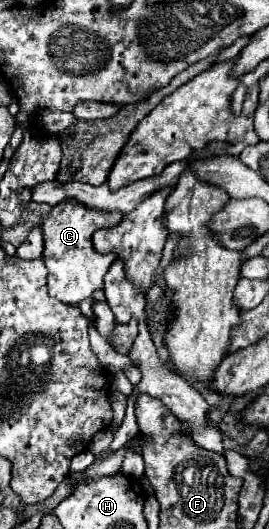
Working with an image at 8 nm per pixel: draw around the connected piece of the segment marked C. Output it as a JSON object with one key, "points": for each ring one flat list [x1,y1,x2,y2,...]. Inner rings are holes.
{"points":[[64,200,50,210,42,228,44,228,44,260,48,268,48,292,52,298,64,304,78,304,80,300,90,298,94,290,102,288,102,278,118,256,96,252,92,246,92,234,98,228,118,224,122,216,124,216,122,212,90,210,74,200]]}

